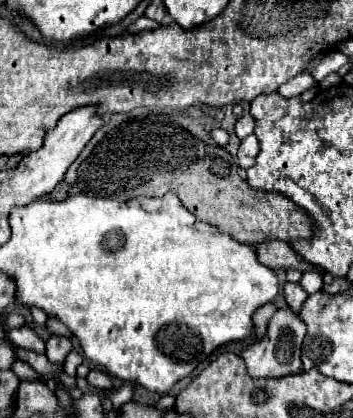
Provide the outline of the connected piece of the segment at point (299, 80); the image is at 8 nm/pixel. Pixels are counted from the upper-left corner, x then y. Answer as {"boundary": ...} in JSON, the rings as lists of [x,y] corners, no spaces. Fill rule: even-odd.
{"boundary":[[[296,75],[294,79],[290,79],[288,83],[284,83],[284,85],[280,85],[278,87],[278,93],[280,95],[284,95],[284,97],[298,97],[298,95],[302,95],[304,91],[308,91],[308,89],[312,89],[312,87],[316,87],[316,81],[312,79],[312,75]]]}

